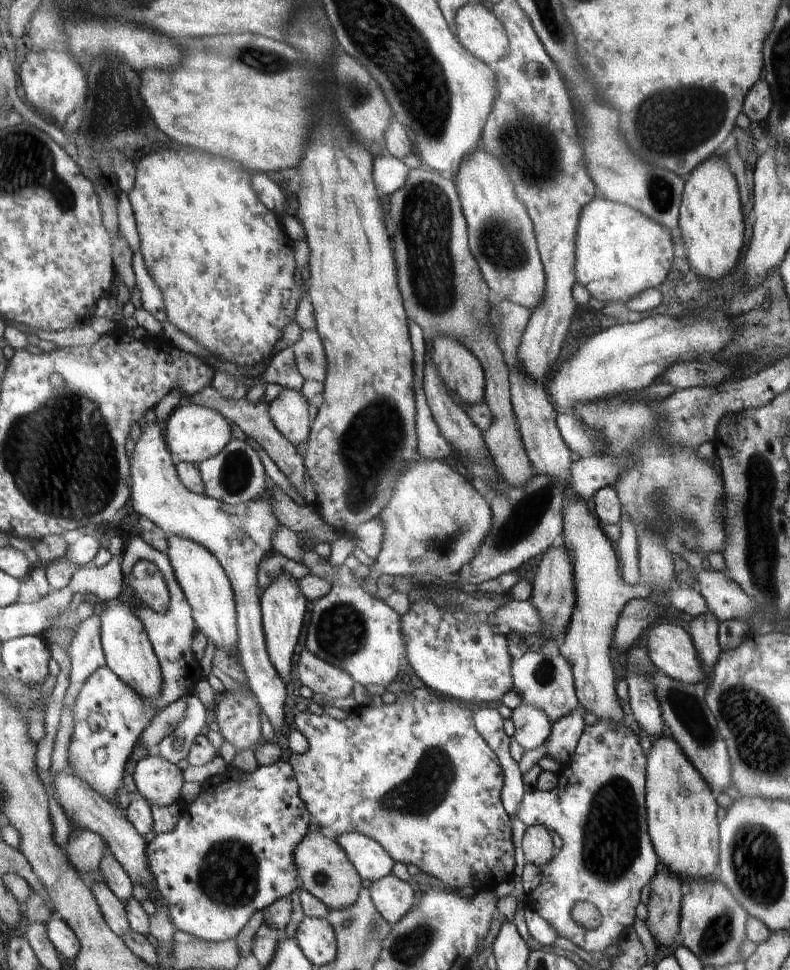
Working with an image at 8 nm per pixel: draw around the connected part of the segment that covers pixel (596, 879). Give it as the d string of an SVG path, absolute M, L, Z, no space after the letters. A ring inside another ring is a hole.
M597 720L594 724L584 726L584 732L582 732L580 740L578 740L571 761L568 766L566 766L565 772L562 772L563 781L559 783L558 788L554 791L539 791L536 788L533 792L524 793L523 801L520 802L519 809L516 810L516 814L514 815L522 824L526 826L545 826L548 830L552 830L552 832L559 834L560 838L563 840L563 845L560 852L556 854L555 860L541 868L541 881L537 888L526 894L525 907L534 910L536 914L540 914L546 922L550 922L550 924L554 926L554 930L556 930L558 936L568 938L571 942L576 944L576 946L580 946L580 948L583 948L588 953L604 953L606 948L618 944L620 938L624 937L626 928L630 928L632 922L634 922L634 918L636 918L636 906L640 904L640 890L642 890L646 884L649 884L650 880L655 877L656 870L658 870L659 854L656 854L655 845L651 839L650 823L646 822L647 790L644 790L644 780L647 780L647 778L644 778L644 768L647 768L644 750L642 750L642 746L640 746L636 734L634 734L630 728L626 728L626 722L623 721L616 724L615 722L608 722L608 720ZM576 902L590 902L592 906L598 908L602 920L600 921L600 926L598 926L596 930L584 931L575 929L573 924L574 920L572 920L572 908L576 906Z

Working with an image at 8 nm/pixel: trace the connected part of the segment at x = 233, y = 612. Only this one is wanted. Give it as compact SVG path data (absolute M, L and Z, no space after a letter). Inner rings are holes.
M170 535L169 555L176 569L180 584L195 609L198 630L204 633L216 649L240 650L239 603L235 586L223 562L207 546L191 538Z

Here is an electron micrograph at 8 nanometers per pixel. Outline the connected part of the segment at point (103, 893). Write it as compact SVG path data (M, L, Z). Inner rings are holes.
M96 881L92 885L100 908L104 911L104 918L107 918L108 924L116 931L116 934L122 937L126 936L128 932L132 932L133 926L131 918L128 916L127 905L121 898L118 898L118 894L107 882Z

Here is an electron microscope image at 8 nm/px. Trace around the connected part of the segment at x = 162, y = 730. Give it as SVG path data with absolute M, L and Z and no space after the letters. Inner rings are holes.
M186 698L167 706L156 715L156 718L144 731L142 736L144 744L148 749L159 746L162 740L168 740L169 736L180 728L180 724L184 720L188 720L188 702L186 702Z

